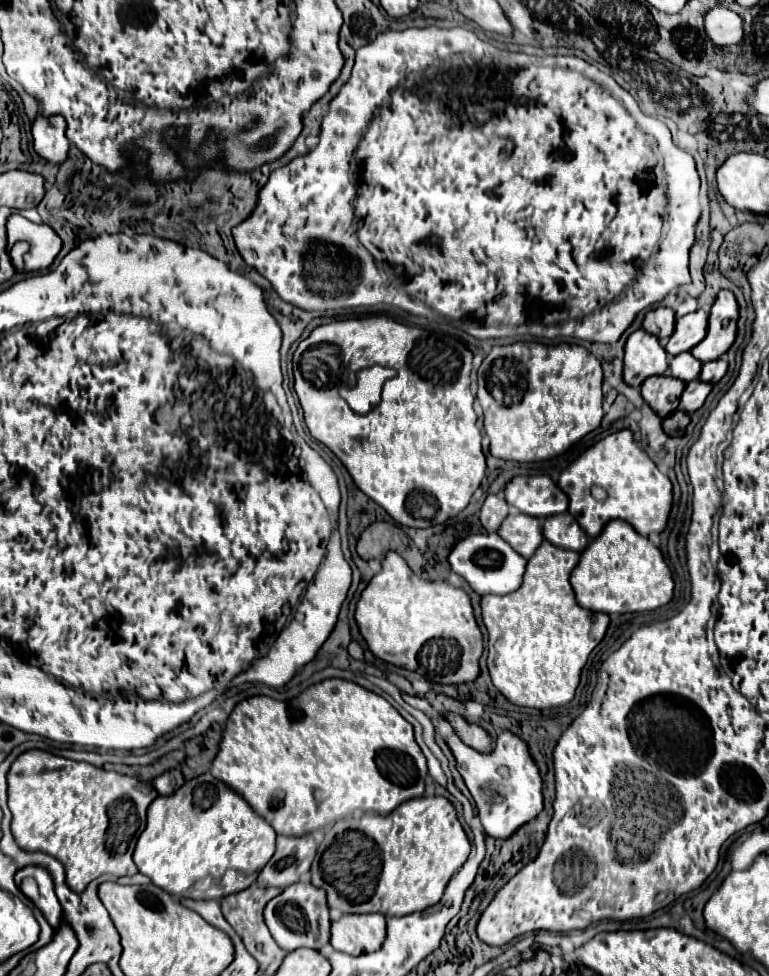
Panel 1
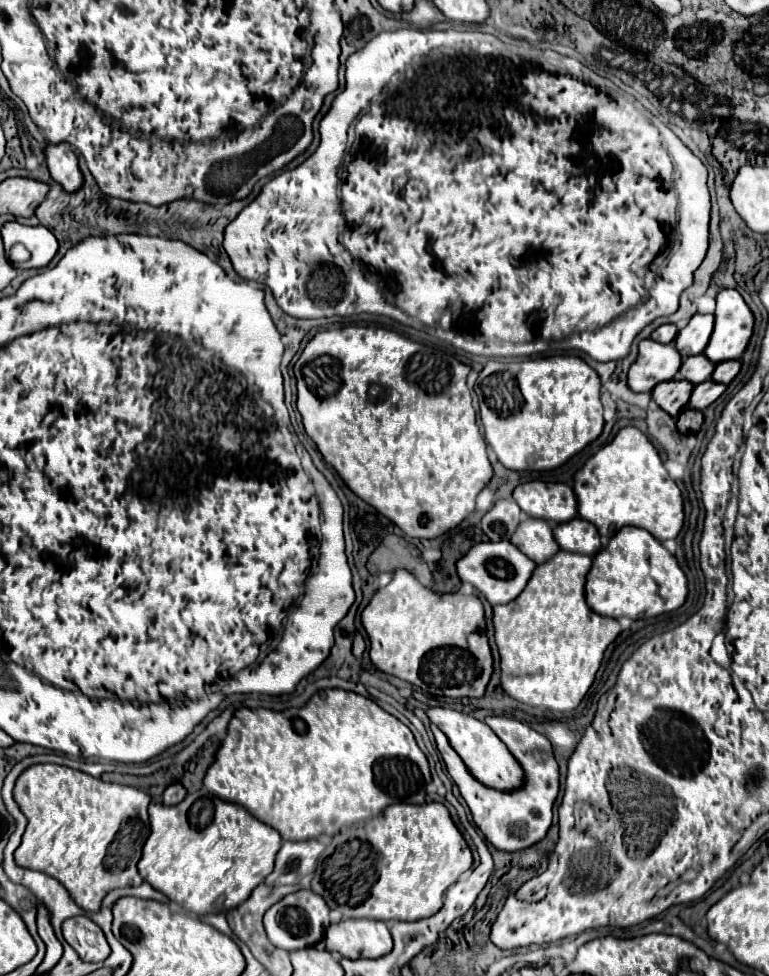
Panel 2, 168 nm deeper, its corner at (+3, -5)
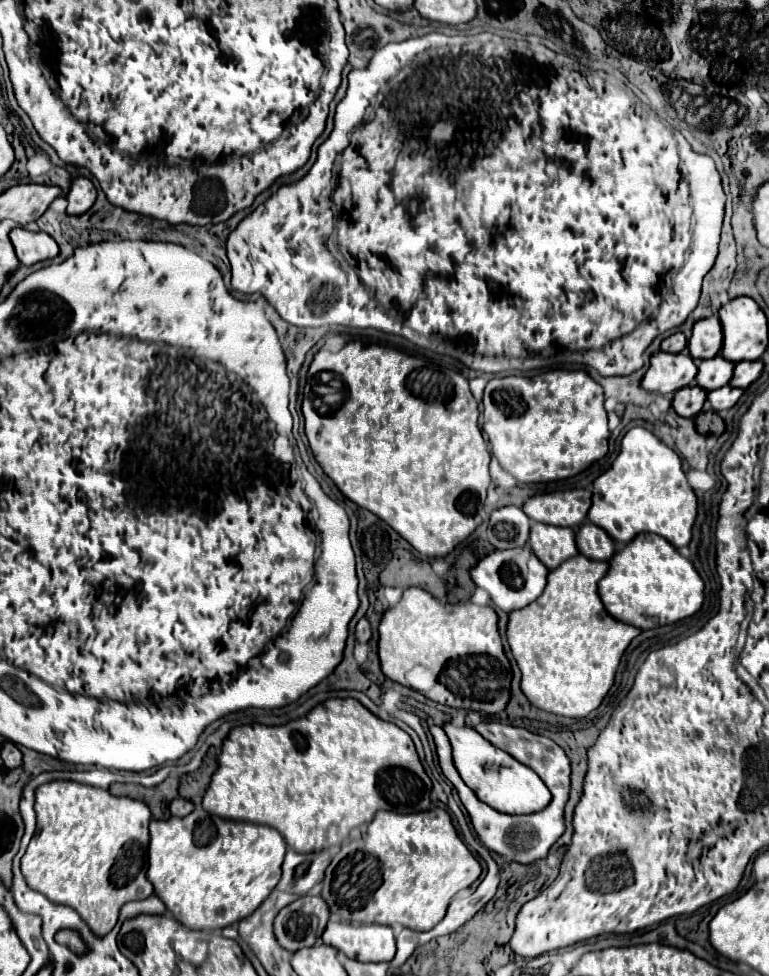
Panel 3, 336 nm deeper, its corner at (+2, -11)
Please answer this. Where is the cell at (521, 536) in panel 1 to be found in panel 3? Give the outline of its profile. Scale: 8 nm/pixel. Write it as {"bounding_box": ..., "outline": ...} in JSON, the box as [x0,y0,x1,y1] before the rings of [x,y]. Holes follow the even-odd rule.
{"bounding_box":[530,524,578,570],"outline":[[[534,524],[530,530],[530,546],[534,554],[550,568],[554,570],[560,562],[572,558],[578,554],[576,548],[576,530],[574,528],[562,528],[562,526],[550,526],[550,524]]]}

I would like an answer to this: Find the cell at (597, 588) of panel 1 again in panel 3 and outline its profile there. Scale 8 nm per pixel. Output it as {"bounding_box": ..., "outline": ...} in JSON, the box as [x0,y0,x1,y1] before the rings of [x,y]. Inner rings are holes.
{"bounding_box":[600,534,704,630],"outline":[[[638,534],[610,560],[608,574],[600,580],[600,598],[606,610],[640,630],[674,624],[696,614],[704,604],[704,582],[694,564],[662,536]]]}

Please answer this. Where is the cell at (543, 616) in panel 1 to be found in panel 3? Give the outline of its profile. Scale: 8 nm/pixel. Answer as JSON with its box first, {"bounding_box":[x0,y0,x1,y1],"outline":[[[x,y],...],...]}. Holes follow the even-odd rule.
{"bounding_box":[508,554,642,718],"outline":[[[582,554],[568,558],[566,562],[562,562],[558,568],[550,572],[544,594],[534,604],[522,610],[510,612],[508,642],[522,670],[520,686],[522,686],[522,692],[528,696],[528,700],[540,710],[546,710],[558,716],[570,716],[570,718],[584,718],[592,710],[596,710],[614,684],[614,676],[624,650],[642,632],[636,626],[630,626],[626,622],[612,618],[606,612],[598,596],[598,582],[608,572],[608,568],[610,568],[608,562],[590,560]]]}

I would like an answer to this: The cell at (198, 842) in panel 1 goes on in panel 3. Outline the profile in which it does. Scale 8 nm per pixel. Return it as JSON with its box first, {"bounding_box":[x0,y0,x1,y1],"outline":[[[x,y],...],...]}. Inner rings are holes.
{"bounding_box":[148,808,284,930],"outline":[[[196,808],[190,816],[152,820],[148,880],[156,896],[186,928],[218,930],[250,916],[282,876],[284,838],[270,826],[222,820]]]}

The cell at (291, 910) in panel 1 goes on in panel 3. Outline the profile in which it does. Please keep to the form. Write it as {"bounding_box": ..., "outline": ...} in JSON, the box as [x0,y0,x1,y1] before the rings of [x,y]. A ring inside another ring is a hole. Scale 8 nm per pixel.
{"bounding_box":[274,896,328,952],"outline":[[[300,896],[274,920],[274,934],[282,948],[298,952],[306,946],[314,946],[328,924],[328,904],[322,896]]]}

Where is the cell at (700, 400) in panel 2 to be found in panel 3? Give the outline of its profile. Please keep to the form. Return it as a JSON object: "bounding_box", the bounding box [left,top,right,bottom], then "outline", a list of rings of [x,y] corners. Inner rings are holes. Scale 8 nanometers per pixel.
{"bounding_box":[708,386,744,412],"outline":[[[722,386],[718,390],[712,390],[708,392],[708,408],[714,412],[728,410],[740,400],[742,394],[744,394],[742,388],[732,388],[732,386]]]}

